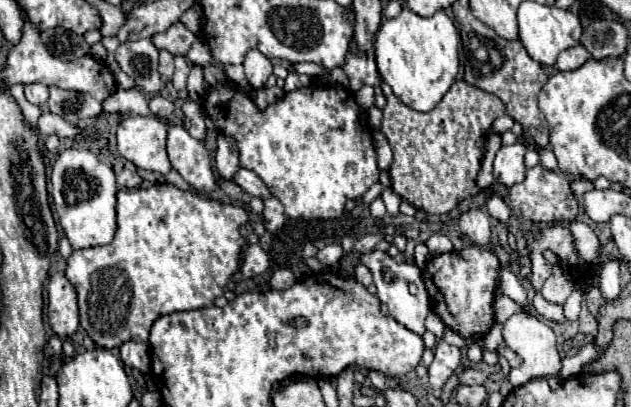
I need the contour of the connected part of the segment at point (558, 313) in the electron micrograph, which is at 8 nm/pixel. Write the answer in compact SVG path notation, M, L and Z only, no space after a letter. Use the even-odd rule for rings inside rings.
M535 294L535 298L533 298L533 308L535 308L545 320L551 320L551 322L557 322L557 324L559 324L559 322L565 322L563 306L547 302L541 294Z

